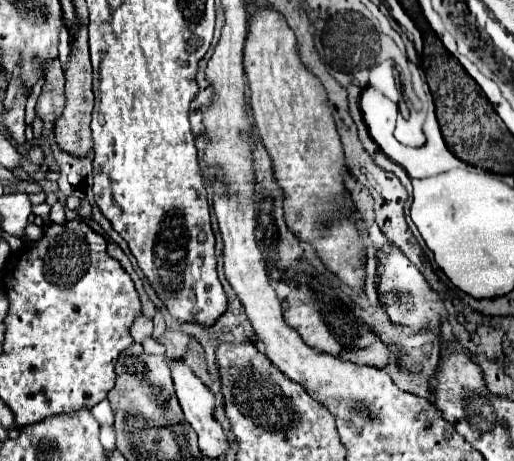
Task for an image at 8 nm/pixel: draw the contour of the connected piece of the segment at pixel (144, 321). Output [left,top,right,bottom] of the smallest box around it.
[131,313,153,343]

